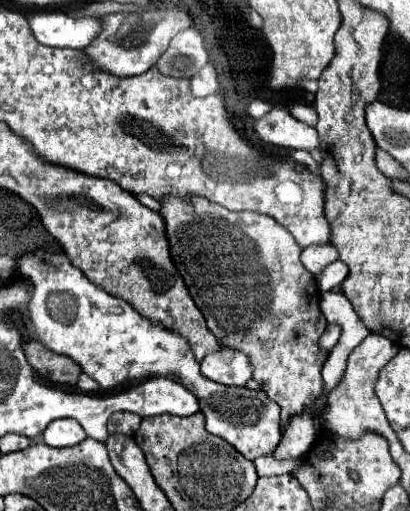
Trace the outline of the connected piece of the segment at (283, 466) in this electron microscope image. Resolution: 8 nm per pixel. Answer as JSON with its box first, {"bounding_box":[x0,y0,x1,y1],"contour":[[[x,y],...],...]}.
{"bounding_box":[253,455,305,475],"contour":[[[263,455],[263,457],[255,459],[253,463],[255,463],[259,475],[285,475],[285,473],[293,473],[299,467],[303,467],[305,459],[301,457],[301,459],[285,459],[285,461],[279,461],[273,455]]]}

